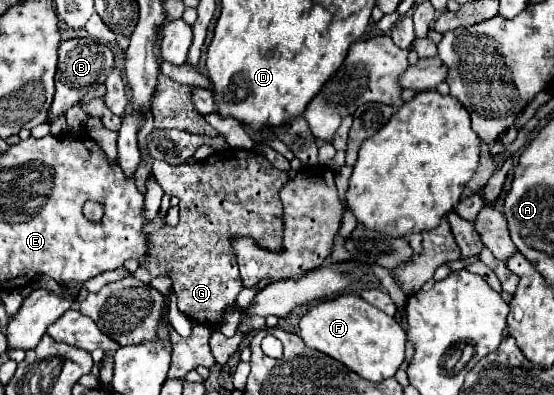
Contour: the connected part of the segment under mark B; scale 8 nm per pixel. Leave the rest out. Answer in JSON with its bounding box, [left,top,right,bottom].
[47,38,113,122]

